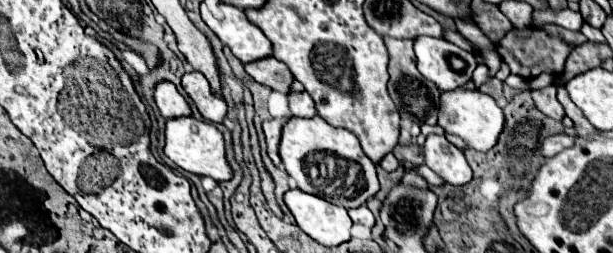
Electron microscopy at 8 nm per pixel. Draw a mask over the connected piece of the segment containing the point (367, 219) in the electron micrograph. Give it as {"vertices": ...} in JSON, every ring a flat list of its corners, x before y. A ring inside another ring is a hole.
{"vertices":[[360,205,356,209,348,209,348,213,350,213,350,217,352,217,354,223,362,223,366,227,374,227,374,223,376,223,372,211,366,205]]}

